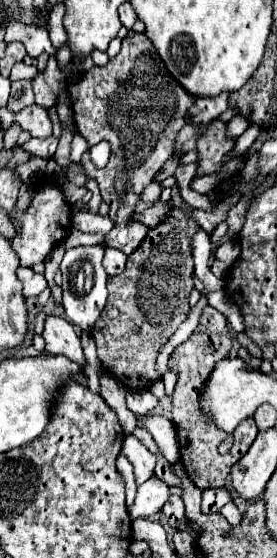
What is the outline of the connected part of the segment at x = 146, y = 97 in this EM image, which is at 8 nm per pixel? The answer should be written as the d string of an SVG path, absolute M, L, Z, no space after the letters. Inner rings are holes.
M129 31L123 39L121 51L105 67L91 67L77 79L67 83L69 101L77 131L87 139L89 147L99 141L111 143L111 157L103 169L95 169L89 151L83 153L81 165L87 175L97 179L101 197L109 205L111 221L115 223L105 245L131 255L149 227L135 221L135 207L141 201L143 189L153 181L157 171L175 153L177 133L187 125L187 111L195 103L195 95L187 93L183 85L167 73L157 49L145 33Z

